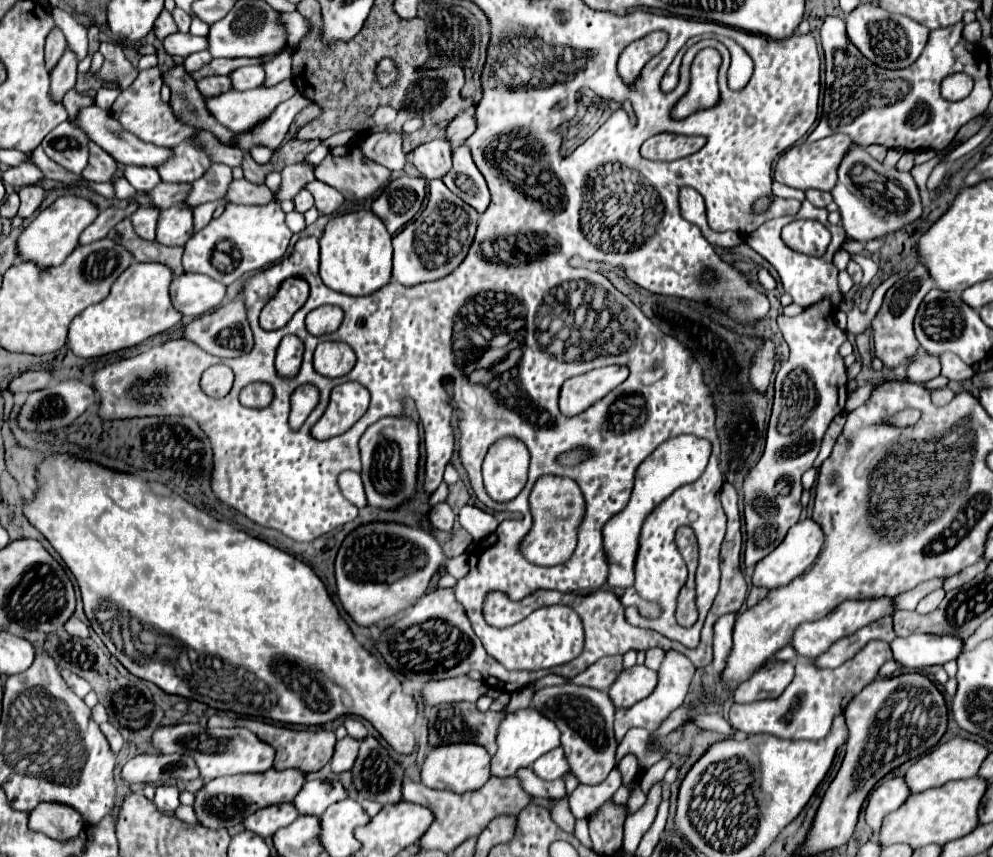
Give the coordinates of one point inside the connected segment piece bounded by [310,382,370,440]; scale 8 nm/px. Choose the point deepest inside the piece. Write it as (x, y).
(349, 401)

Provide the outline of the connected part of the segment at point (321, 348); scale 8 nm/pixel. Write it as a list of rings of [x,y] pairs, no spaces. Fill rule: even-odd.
[[[327,341],[320,343],[313,355],[314,369],[328,378],[348,374],[356,364],[356,354],[346,343]]]

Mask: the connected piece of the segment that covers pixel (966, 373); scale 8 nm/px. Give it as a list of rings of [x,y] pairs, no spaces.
[[[944,352],[938,358],[942,362],[942,376],[946,376],[948,380],[970,380],[970,376],[974,374],[974,370],[962,360],[958,360],[956,354]]]

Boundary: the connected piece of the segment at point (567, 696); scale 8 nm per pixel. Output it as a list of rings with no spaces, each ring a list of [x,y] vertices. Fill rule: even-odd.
[[[572,684],[548,686],[534,692],[532,706],[548,720],[554,720],[554,724],[562,732],[560,746],[564,748],[566,758],[570,760],[570,770],[578,778],[578,782],[582,784],[604,782],[616,762],[616,740],[612,728],[616,708],[610,704],[606,692]]]

